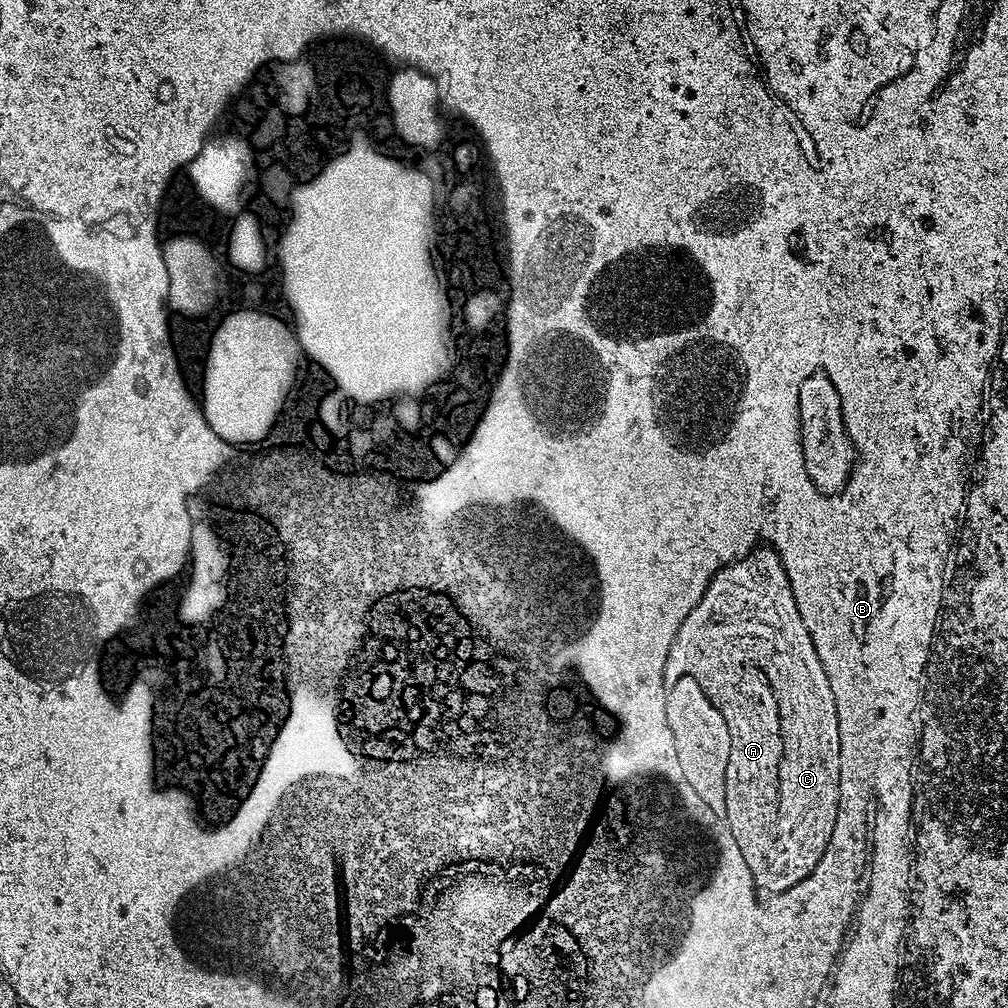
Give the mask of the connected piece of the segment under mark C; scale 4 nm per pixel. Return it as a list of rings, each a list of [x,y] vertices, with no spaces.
[[[753,547],[751,552],[733,559],[725,568],[720,568],[714,573],[712,580],[709,581],[706,590],[702,594],[702,598],[698,602],[698,606],[694,606],[694,610],[690,610],[690,614],[682,622],[682,626],[676,629],[676,637],[674,638],[674,642],[671,643],[664,662],[664,675],[667,679],[673,680],[680,676],[685,676],[688,670],[696,670],[700,666],[706,668],[706,670],[710,670],[708,664],[712,664],[712,660],[716,660],[716,652],[721,652],[722,650],[732,652],[732,656],[752,656],[752,660],[756,660],[757,664],[765,664],[765,680],[772,687],[772,693],[777,702],[778,718],[780,719],[780,741],[782,742],[782,750],[784,751],[784,757],[780,759],[780,769],[783,775],[781,790],[784,832],[782,833],[782,839],[780,839],[780,848],[776,848],[776,852],[772,852],[772,856],[760,856],[760,860],[756,860],[756,868],[748,868],[752,883],[757,888],[757,891],[764,892],[767,895],[776,895],[780,892],[785,892],[790,886],[801,884],[812,873],[814,866],[818,866],[818,862],[822,858],[822,854],[834,834],[834,822],[838,818],[838,798],[840,797],[840,791],[838,790],[838,770],[840,769],[838,766],[838,754],[840,753],[840,743],[838,742],[838,716],[836,714],[836,707],[834,706],[834,696],[830,690],[830,680],[826,678],[826,670],[822,670],[822,662],[818,658],[816,647],[806,630],[806,624],[802,622],[802,616],[798,614],[796,599],[792,594],[792,587],[788,582],[784,563],[780,561],[780,555],[777,554],[775,547]]]

